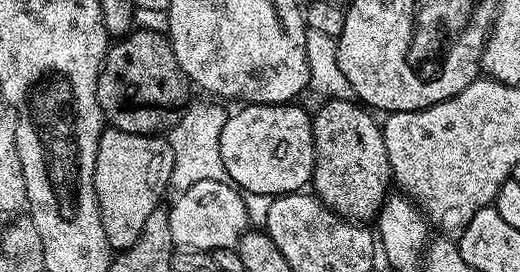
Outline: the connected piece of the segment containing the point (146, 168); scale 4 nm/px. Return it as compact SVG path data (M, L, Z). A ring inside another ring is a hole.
M111 126L100 133L98 142L98 158L94 162L94 190L100 207L102 230L106 230L106 242L113 250L123 250L138 242L138 234L142 234L142 225L146 218L161 203L164 191L169 191L174 166L174 150L170 150L167 139L163 135L143 136L130 134Z

